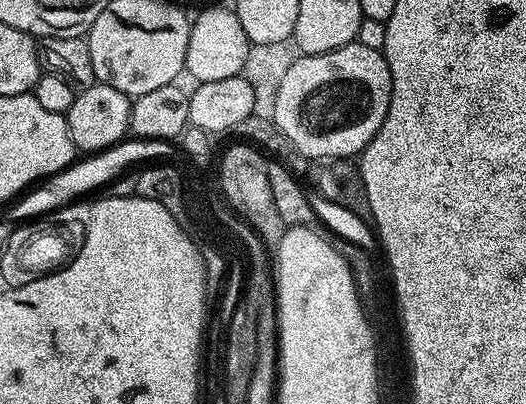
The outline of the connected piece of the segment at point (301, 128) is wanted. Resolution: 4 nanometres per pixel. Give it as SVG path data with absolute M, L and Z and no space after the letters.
M351 43L340 47L336 51L328 51L320 55L312 55L311 57L305 55L298 56L296 63L292 63L292 67L288 67L288 71L284 74L284 79L280 83L280 91L276 91L276 111L274 112L272 121L273 124L278 124L279 131L306 157L314 157L313 159L344 157L350 159L355 155L361 154L366 144L376 135L376 131L380 131L380 127L384 123L386 112L390 106L391 95L392 75L390 74L390 68L386 62L385 52L380 49L373 49L372 47L364 47L357 43Z

